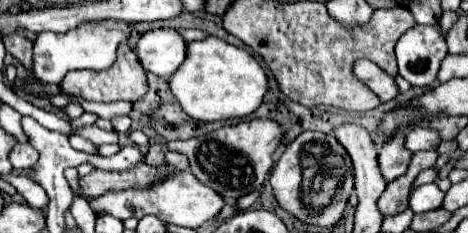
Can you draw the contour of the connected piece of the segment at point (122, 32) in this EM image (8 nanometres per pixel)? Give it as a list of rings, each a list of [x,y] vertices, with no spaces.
[[[117,20],[87,22],[65,34],[41,32],[33,48],[33,76],[45,84],[59,86],[69,70],[81,70],[81,68],[105,70],[117,60],[117,46],[127,42],[129,36],[131,36],[131,26]]]

